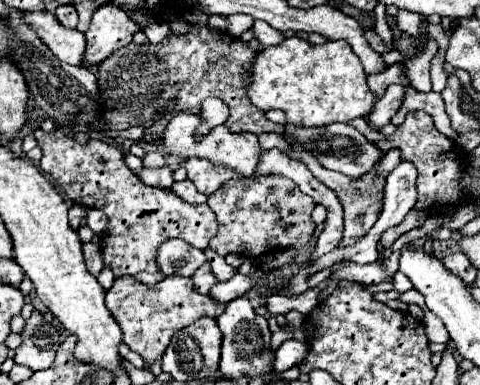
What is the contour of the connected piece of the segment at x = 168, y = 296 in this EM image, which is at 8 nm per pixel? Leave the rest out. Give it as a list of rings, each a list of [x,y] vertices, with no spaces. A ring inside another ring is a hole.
[[[131,275],[117,277],[113,287],[107,291],[105,297],[107,309],[113,313],[115,321],[123,329],[123,341],[129,345],[131,351],[139,353],[147,365],[153,365],[161,359],[163,351],[167,349],[171,337],[193,323],[199,317],[219,317],[225,311],[225,303],[215,301],[213,297],[199,295],[193,289],[191,277],[169,275],[157,283],[157,289],[137,281]]]

